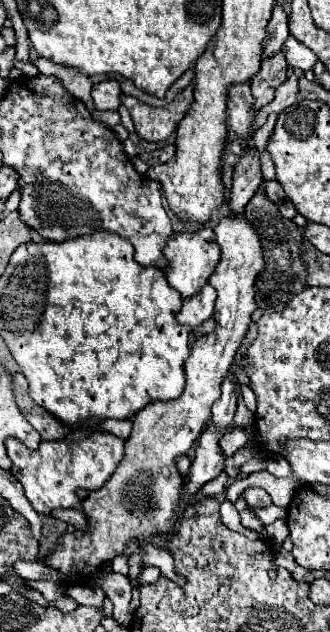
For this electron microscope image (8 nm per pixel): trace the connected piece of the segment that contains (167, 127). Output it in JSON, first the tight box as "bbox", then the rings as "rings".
{"bbox":[122,86,194,142],"rings":[[[186,86],[170,104],[168,108],[156,108],[140,102],[134,96],[122,94],[122,104],[130,110],[130,116],[134,120],[134,128],[140,134],[140,138],[148,142],[162,142],[166,140],[174,130],[176,124],[182,120],[184,112],[192,104],[192,92],[194,86]]]}

